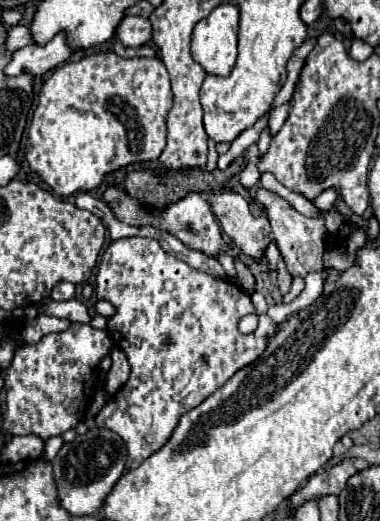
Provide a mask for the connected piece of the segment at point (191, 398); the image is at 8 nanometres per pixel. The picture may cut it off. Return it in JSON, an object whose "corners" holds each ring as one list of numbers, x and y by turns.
{"corners":[[133,236,133,238,121,238,121,240,117,240,117,242,111,242,109,248,105,250,105,254,103,254,103,258,101,258,101,264,99,264,99,270,97,270,97,288,95,288,95,292,97,292,97,298,99,298,99,300,107,300,107,302,111,302,111,304,115,306,115,314,107,320,107,334,111,336,113,346,125,352,125,356,127,356,127,360,129,360,129,366,131,366,131,376,129,376,127,384,125,384,117,394,113,394,113,396,107,400,107,404,105,404,103,410,95,416,95,420,97,420,97,426,99,426,99,428,107,428,107,430,119,434,119,436,125,440,127,450,129,450,127,470,137,468,145,458,149,458,153,452,157,452,157,450,169,440,169,436,173,434,173,430,175,430,179,418,181,418,185,412,189,412,191,408,199,406,207,396,211,396,215,390,219,390,237,370,241,370,241,368,245,368,247,364,255,362,255,360,265,352,265,348,267,348,267,338,277,330,277,324,275,324,267,314,261,314,261,316,259,316,259,326,257,326,257,330,255,330,253,334,241,334,241,332,237,330,237,320,239,320,241,316,247,316,247,314,253,314,253,312,255,312,255,306,253,306,249,294,245,294,245,292,243,292,239,286,235,286,233,282,227,282,227,280,215,278,215,276,211,276,211,274,207,274,207,272,195,270,195,268,189,266,187,262,183,262,183,260,171,256,169,252,165,252,165,250,161,248,161,244,159,244,155,238,137,238,137,236]]}

